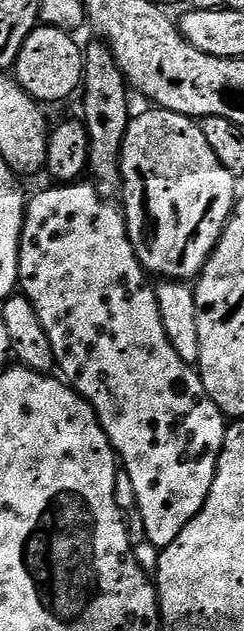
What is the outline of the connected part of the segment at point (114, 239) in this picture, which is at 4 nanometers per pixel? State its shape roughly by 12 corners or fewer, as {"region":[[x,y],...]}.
{"region":[[86,180],[22,222],[18,284],[98,413],[147,543],[204,508],[228,419]]}

